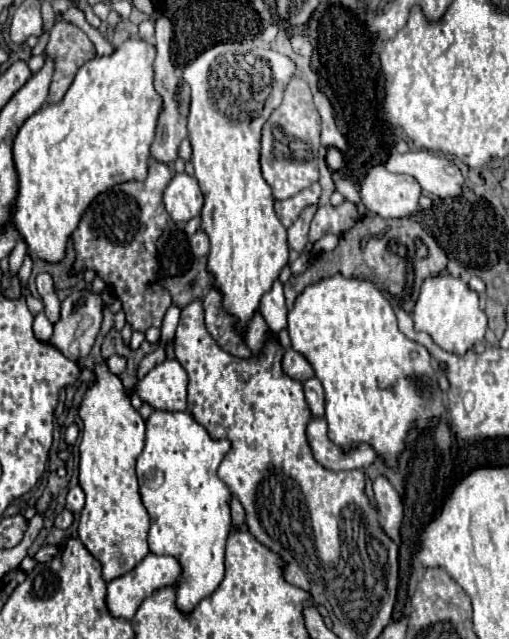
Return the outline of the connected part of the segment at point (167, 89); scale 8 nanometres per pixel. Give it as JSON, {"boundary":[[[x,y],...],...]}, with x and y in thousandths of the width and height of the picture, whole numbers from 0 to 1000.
{"boundary":[[[316,25],[305,34],[305,75],[308,75],[308,91],[305,91],[305,141],[316,147],[324,172],[316,175],[312,194],[308,194],[308,213],[297,228],[297,244],[320,257],[340,257],[348,250],[348,235],[360,216],[367,216],[367,178],[371,178],[371,131],[360,128],[356,119],[344,119],[344,103],[332,88],[332,69],[340,56],[340,41],[332,28]]]}

